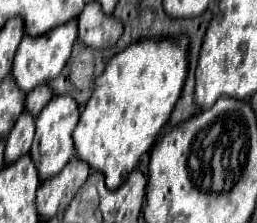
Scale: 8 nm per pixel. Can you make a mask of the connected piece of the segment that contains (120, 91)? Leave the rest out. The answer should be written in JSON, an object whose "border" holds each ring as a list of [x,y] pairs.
{"border":[[[179,37],[179,39],[163,39],[163,41],[141,39],[137,43],[131,43],[127,49],[111,57],[103,75],[97,77],[95,91],[81,113],[79,125],[75,127],[72,137],[77,157],[87,161],[95,171],[103,173],[109,189],[117,189],[135,169],[141,155],[151,149],[155,137],[159,135],[161,127],[167,123],[183,91],[185,75],[187,75],[187,39]]]}

